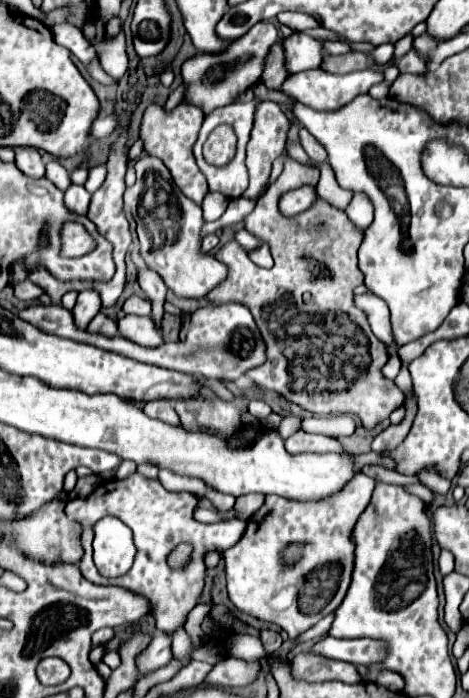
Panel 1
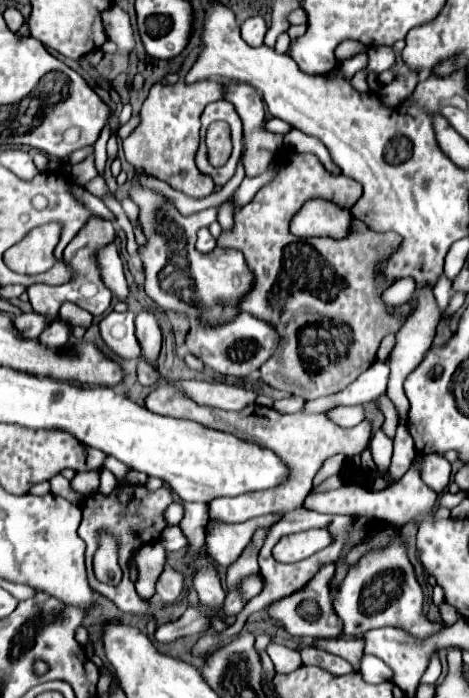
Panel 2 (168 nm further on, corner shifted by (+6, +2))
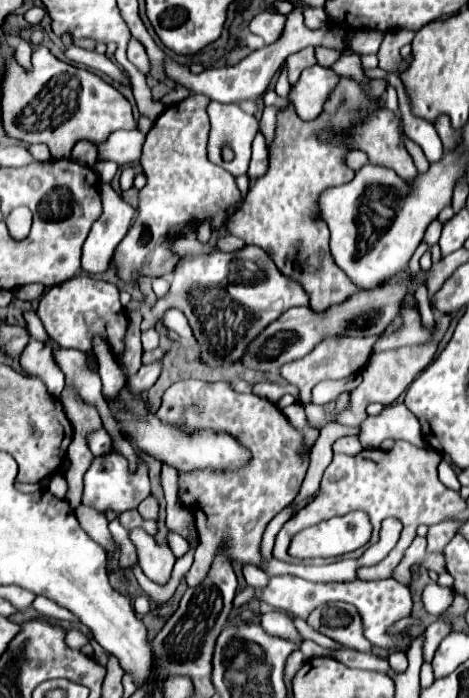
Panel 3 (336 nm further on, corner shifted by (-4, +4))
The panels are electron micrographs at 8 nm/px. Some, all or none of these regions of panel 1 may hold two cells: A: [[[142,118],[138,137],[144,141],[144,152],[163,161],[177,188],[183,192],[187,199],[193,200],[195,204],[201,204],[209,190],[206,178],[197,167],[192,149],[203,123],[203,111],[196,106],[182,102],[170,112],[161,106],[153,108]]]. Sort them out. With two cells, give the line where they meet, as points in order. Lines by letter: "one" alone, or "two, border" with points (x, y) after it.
A: one

